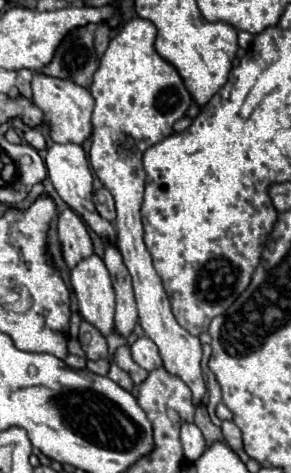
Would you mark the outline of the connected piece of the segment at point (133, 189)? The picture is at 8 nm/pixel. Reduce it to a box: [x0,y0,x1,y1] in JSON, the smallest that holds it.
[90,18,206,404]

